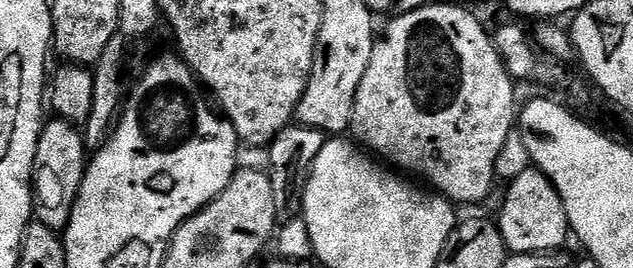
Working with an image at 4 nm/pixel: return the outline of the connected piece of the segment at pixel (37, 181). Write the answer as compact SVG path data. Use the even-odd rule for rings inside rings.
M46 120L37 140L33 164L33 217L54 231L64 231L69 225L79 187L85 178L87 142L82 130L72 121Z

